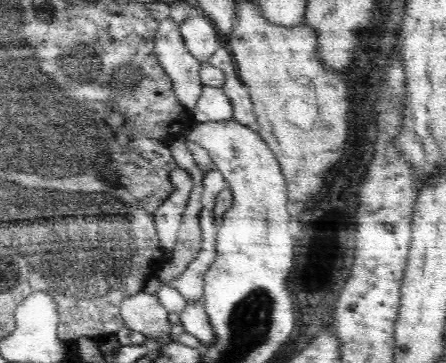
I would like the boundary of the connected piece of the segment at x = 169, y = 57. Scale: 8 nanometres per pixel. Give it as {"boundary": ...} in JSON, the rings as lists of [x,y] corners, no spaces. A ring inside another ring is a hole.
{"boundary":[[[171,16],[159,21],[154,36],[154,54],[170,77],[180,105],[190,111],[197,106],[203,88],[201,62],[186,48],[179,24]]]}

